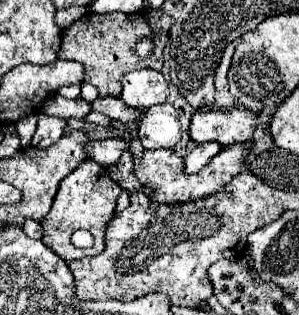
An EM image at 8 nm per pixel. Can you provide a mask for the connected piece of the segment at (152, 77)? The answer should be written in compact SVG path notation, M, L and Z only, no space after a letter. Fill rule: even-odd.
M135 70L127 72L121 80L123 102L135 108L149 108L163 104L169 96L169 86L161 72L155 70Z

